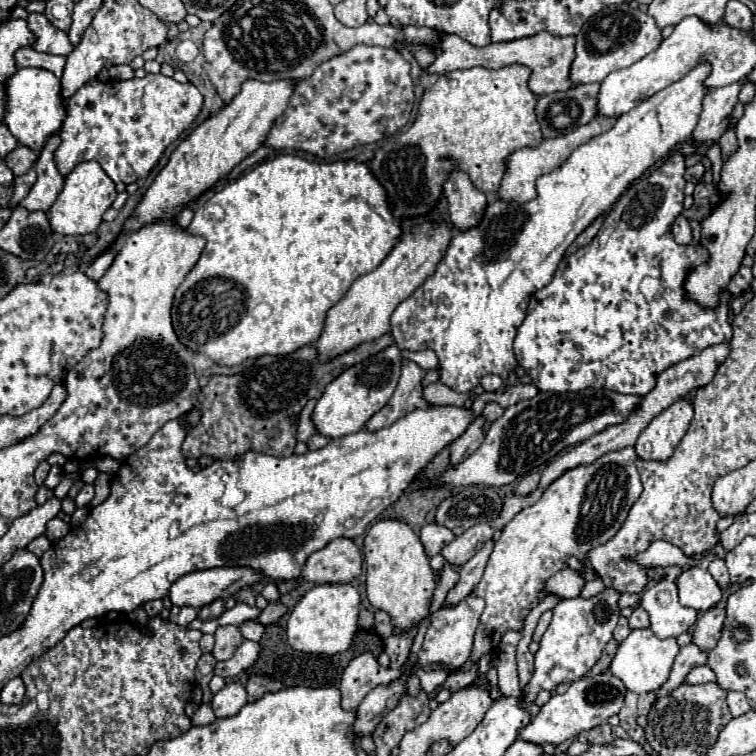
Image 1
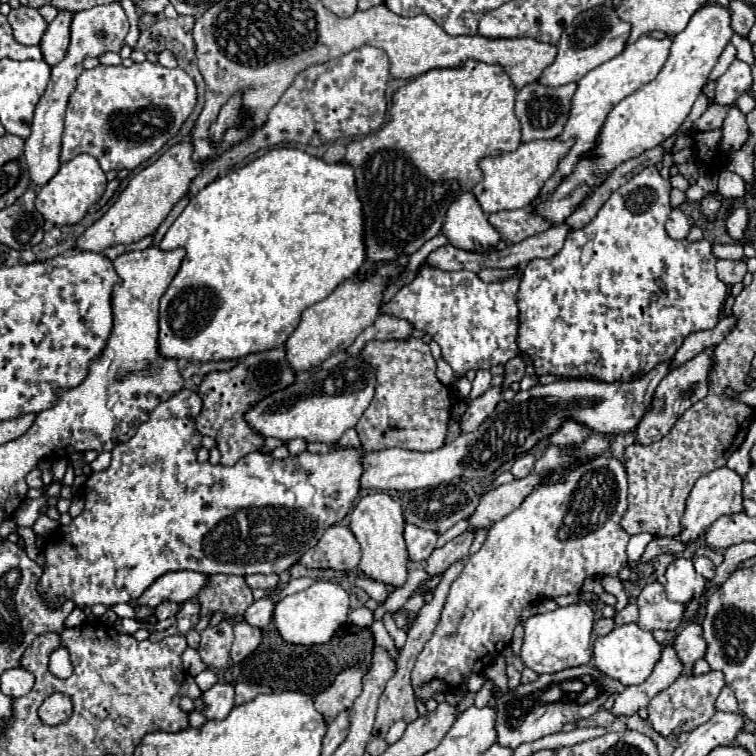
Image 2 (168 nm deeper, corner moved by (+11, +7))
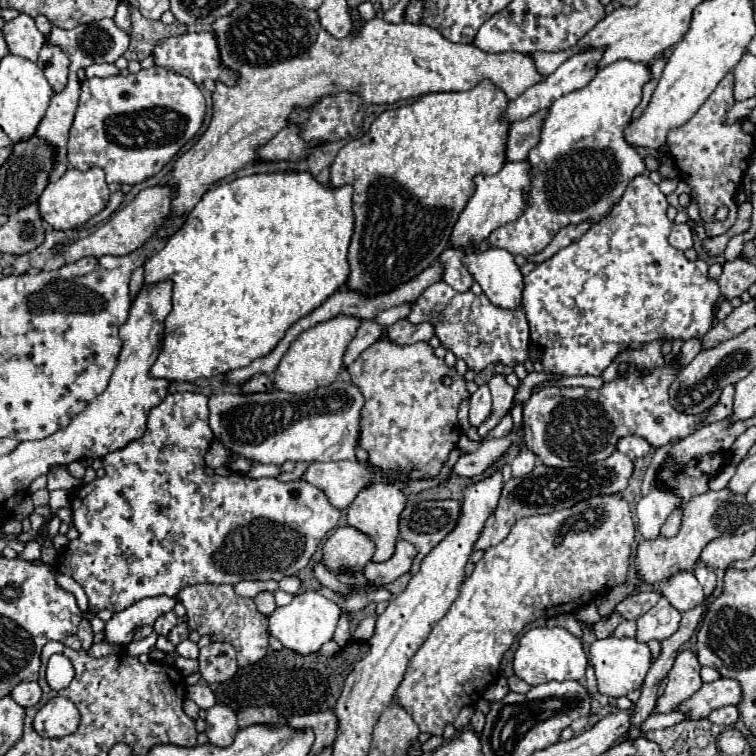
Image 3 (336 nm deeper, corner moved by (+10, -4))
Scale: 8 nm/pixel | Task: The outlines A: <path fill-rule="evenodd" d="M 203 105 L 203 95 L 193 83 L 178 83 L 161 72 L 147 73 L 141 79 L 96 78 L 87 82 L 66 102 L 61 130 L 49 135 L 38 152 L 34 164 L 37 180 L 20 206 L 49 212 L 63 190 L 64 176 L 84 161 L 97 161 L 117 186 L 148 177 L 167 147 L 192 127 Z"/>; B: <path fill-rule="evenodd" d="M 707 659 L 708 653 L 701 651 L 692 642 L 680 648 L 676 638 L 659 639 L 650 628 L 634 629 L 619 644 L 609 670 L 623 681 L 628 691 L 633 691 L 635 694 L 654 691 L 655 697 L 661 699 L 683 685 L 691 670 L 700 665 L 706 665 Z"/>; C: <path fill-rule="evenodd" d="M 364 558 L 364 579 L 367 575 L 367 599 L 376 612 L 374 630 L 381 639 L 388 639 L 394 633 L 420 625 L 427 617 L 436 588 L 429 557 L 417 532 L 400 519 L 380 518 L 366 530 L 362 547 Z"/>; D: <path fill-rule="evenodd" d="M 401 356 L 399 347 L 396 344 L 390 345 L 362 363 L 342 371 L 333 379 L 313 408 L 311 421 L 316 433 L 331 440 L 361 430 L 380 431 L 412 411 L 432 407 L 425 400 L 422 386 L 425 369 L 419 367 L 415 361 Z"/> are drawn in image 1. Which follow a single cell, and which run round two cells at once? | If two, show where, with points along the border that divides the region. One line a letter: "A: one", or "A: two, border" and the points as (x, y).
A: two, border (58, 131), (60, 143), (53, 156), (56, 167), (63, 176)
B: two, border (680, 648), (674, 658), (668, 676), (654, 691)
C: two, border (376, 610), (378, 608), (387, 614), (394, 632)
D: two, border (402, 358), (394, 391), (381, 408), (365, 423), (364, 429)

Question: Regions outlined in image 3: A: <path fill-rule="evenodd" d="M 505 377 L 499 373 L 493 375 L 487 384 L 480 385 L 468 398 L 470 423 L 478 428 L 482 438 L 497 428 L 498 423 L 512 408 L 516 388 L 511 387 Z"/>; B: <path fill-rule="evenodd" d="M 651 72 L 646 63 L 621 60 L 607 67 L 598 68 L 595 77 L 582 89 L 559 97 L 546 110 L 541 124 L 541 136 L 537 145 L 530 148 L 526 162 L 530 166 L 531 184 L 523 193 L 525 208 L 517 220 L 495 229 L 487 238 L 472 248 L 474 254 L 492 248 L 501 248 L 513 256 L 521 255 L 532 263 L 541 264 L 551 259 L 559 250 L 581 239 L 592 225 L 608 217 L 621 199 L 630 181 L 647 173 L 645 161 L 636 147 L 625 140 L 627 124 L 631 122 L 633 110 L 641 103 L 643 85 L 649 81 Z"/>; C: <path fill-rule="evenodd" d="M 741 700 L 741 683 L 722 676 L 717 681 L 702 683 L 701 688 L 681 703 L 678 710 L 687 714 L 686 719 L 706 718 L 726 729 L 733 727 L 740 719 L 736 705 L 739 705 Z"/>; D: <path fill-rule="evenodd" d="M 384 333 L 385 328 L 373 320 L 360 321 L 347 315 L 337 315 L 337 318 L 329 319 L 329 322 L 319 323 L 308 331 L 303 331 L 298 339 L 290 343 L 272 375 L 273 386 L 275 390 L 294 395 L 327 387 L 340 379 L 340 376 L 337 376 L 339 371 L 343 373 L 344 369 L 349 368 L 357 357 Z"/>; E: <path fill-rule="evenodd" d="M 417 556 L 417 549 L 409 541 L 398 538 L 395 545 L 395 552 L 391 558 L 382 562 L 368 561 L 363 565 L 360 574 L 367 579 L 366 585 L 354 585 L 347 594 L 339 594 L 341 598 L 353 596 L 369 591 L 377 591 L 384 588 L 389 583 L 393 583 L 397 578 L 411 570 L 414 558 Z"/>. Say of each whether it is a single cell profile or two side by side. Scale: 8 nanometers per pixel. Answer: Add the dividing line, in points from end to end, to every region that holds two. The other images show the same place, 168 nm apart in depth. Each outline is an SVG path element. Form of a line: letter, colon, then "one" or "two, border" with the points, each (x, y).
A: two, border (485, 384), (488, 386), (491, 395), (491, 410), (489, 415), (477, 427)
B: two, border (591, 223), (587, 220), (579, 224), (563, 226), (542, 249), (527, 257)
C: two, border (735, 706), (733, 704), (719, 706), (705, 717)
D: two, border (360, 321), (354, 336), (344, 351), (342, 357), (344, 368)
E: one

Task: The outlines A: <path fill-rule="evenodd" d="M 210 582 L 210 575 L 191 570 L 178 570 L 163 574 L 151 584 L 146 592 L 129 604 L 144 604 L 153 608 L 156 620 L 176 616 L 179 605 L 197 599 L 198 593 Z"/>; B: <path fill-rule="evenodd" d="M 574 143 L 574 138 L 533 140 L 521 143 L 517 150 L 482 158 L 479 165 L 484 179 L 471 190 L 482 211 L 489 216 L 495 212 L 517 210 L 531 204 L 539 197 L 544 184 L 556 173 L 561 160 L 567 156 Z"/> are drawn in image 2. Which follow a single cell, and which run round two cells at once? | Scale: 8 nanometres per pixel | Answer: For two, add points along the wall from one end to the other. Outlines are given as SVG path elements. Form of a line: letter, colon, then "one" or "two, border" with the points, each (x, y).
A: two, border (179, 604), (172, 600), (164, 600), (153, 609)
B: one

